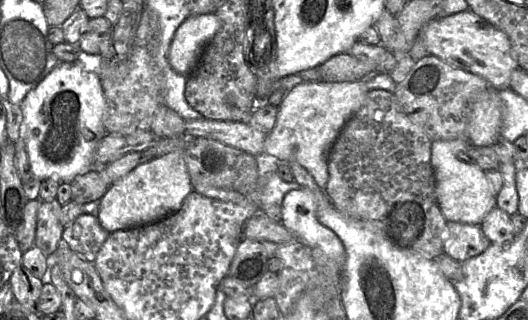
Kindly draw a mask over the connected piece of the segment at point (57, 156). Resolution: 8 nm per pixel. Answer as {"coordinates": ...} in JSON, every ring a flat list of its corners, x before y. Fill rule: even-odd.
{"coordinates":[[60,62,38,85,31,90,22,103,20,104,22,111,22,123,20,125,20,139,25,143,28,154,28,159,31,167,32,176,45,181,46,179,53,179,58,183,71,183,77,176,83,175,94,169,94,155,96,148,102,138,106,135,104,127,104,114,106,110,106,98,104,95,102,82,97,71,92,67,85,67,81,62]]}

